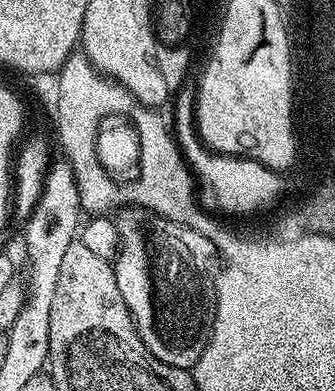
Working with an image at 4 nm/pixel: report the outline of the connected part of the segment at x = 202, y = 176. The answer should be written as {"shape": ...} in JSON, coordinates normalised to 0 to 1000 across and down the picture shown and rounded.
{"shape":[[[573,253],[513,258],[510,335],[528,373],[552,402],[594,483],[594,522],[627,545],[675,542],[684,552],[743,552],[800,522],[824,524],[845,499],[845,473],[830,442],[785,425],[770,409],[713,399],[675,399],[627,384],[606,366],[582,325],[582,266]]]}

